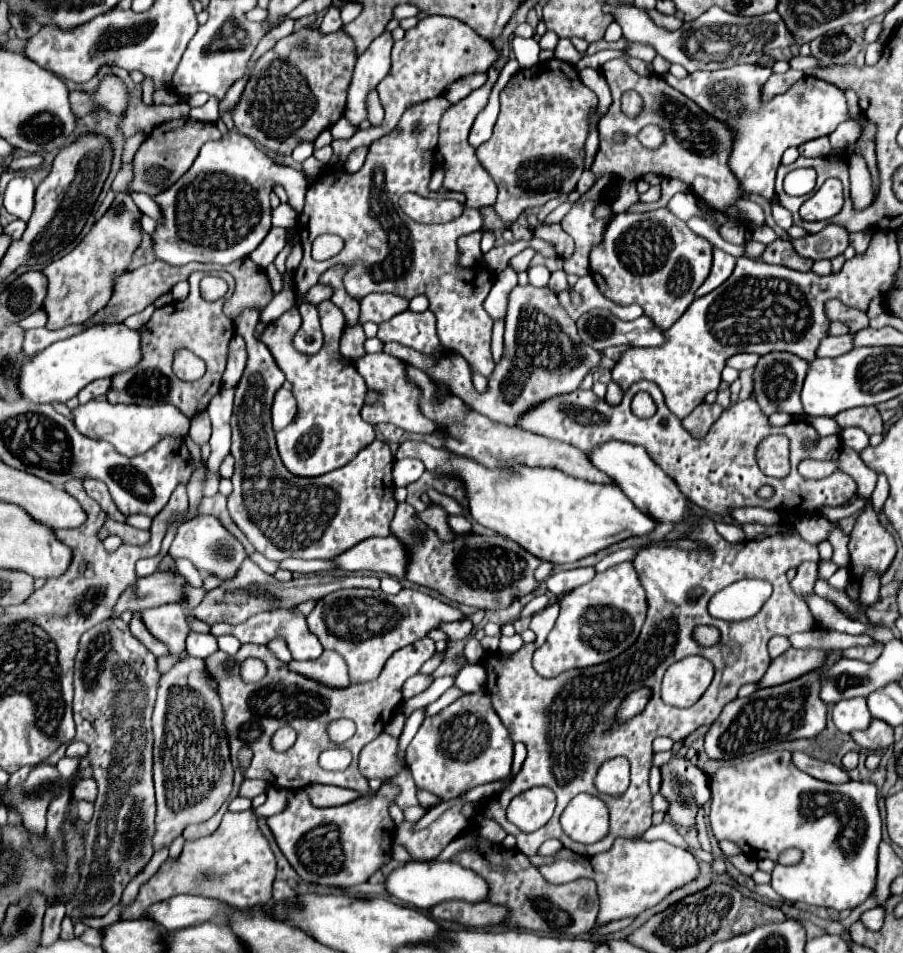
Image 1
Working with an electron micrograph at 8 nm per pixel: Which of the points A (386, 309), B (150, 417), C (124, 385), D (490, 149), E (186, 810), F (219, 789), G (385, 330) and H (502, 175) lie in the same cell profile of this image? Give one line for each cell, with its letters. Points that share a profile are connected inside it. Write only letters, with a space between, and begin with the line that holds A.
A
B
C
D H
E F
G

